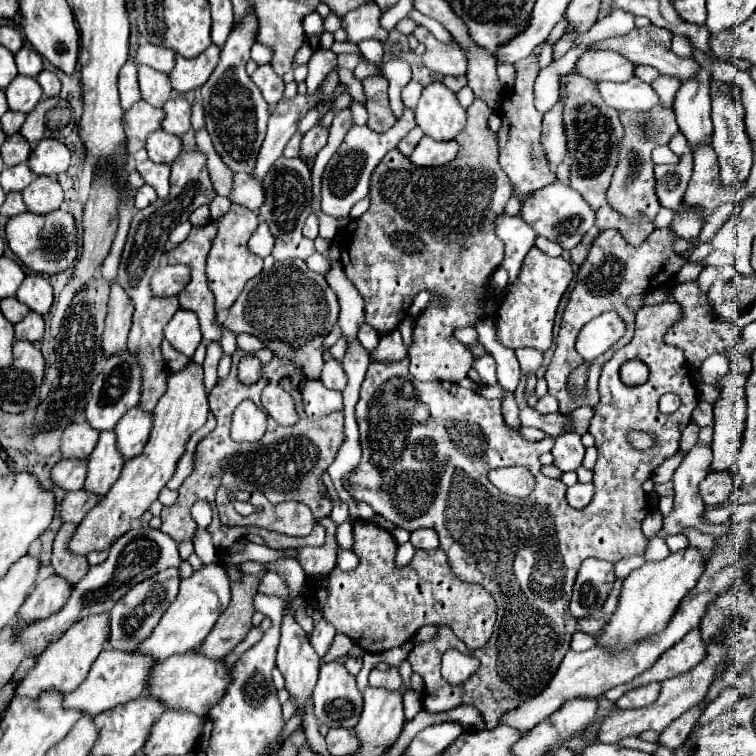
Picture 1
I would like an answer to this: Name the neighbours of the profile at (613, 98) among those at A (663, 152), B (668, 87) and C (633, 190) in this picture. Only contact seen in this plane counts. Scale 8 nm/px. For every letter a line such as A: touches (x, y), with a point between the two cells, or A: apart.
A: apart
B: touches (657, 95)
C: touches (640, 110)

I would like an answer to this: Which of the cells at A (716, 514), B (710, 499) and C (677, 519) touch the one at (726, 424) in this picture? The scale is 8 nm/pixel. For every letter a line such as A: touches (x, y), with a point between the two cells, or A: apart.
A: apart
B: touches (720, 471)
C: touches (712, 456)

